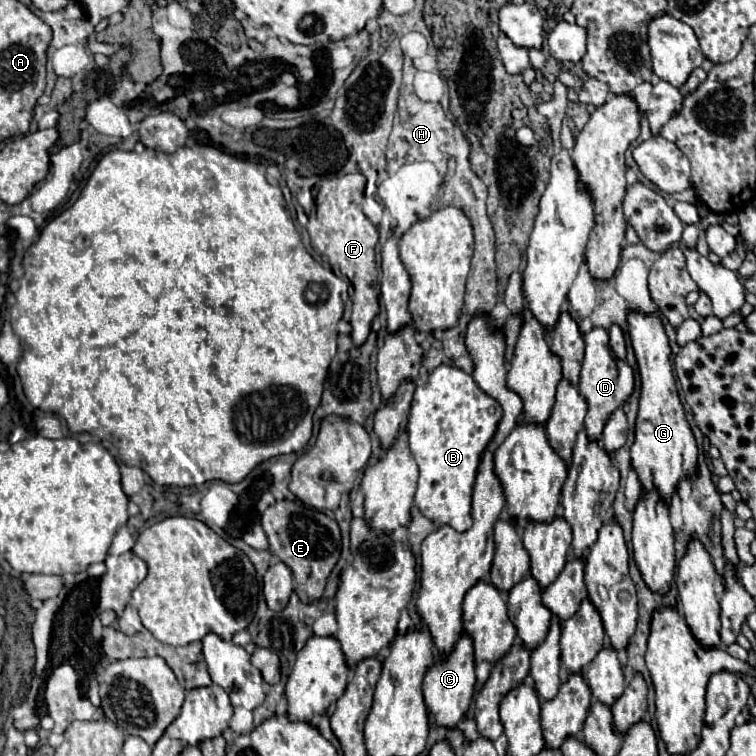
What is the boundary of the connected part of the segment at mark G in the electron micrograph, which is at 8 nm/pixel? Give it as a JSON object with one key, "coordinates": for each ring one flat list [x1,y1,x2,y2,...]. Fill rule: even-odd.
{"coordinates":[[630,310,628,334,632,334,630,342,636,354,640,382,642,382,636,432,634,432,636,436,634,436,634,444,630,446,632,466,636,468,644,488,662,488,662,492,666,492,666,500,670,500,680,478,692,476,696,472,698,446,678,396,678,388,670,364,670,344,660,316]]}

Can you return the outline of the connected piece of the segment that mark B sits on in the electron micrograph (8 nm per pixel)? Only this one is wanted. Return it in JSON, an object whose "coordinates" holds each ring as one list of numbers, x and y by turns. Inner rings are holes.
{"coordinates":[[442,364,428,374,426,384,416,386,406,424,410,452,420,470,414,504,436,526,450,524,458,532,470,528,470,496,476,468,500,418,500,404,482,392,470,374,456,366]]}

